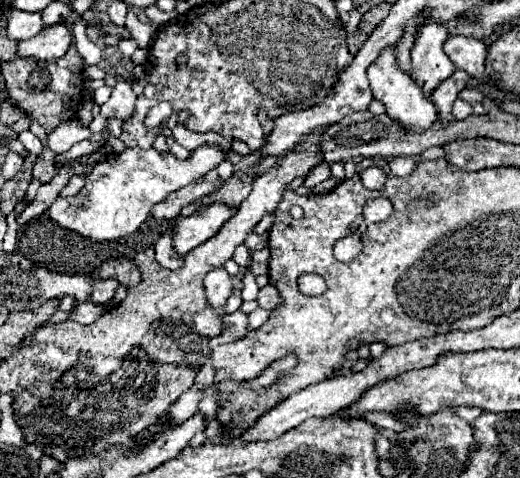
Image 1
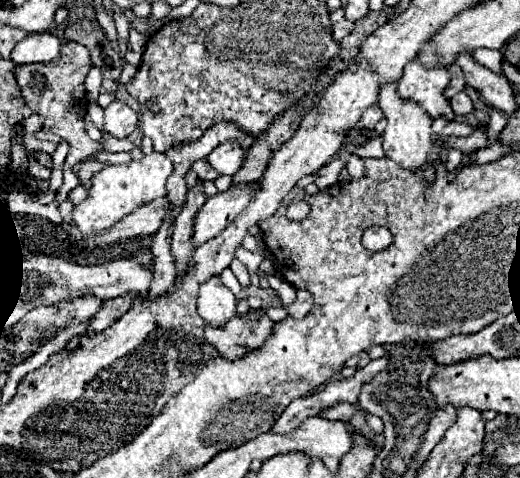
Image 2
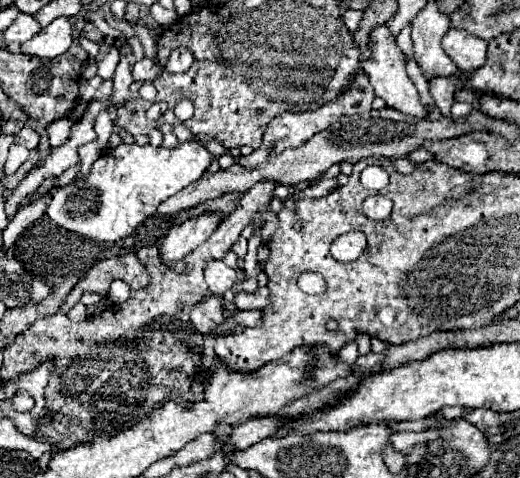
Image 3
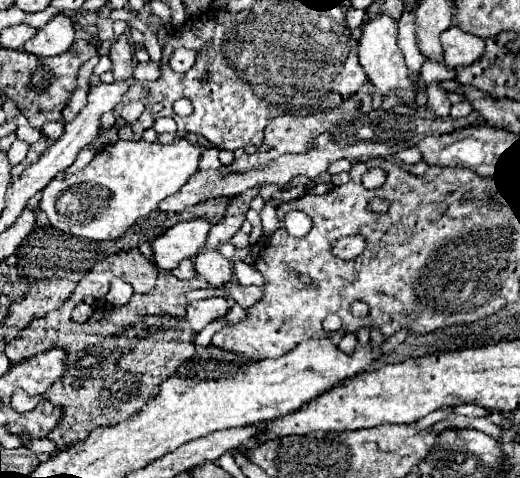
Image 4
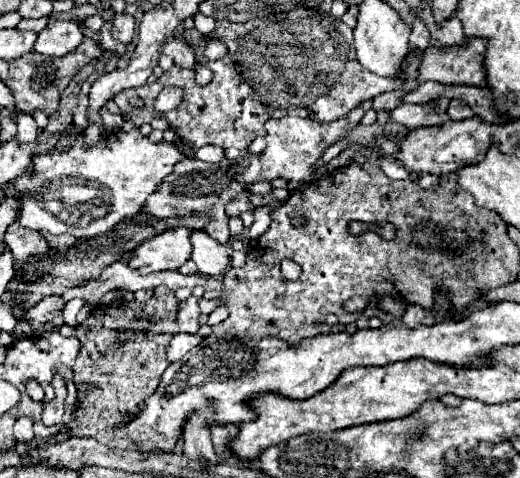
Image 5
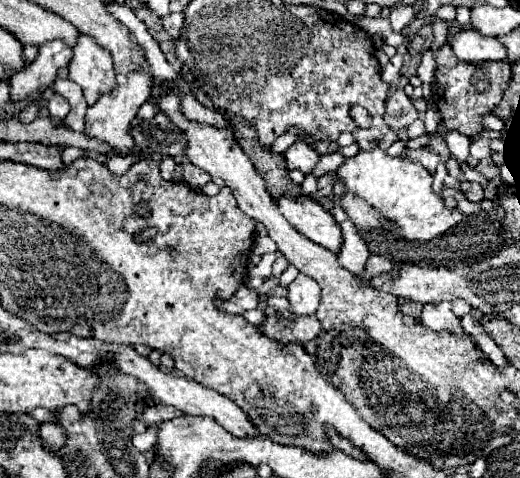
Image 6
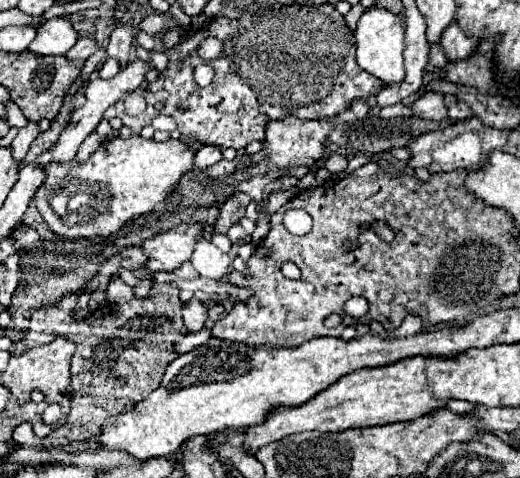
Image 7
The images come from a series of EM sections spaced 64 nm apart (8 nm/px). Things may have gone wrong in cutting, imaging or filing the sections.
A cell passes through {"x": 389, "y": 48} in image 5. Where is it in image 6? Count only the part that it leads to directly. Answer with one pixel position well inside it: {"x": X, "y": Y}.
{"x": 109, "y": 119}

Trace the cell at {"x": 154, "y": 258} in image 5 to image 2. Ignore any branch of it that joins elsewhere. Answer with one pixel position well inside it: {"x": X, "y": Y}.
{"x": 219, "y": 212}

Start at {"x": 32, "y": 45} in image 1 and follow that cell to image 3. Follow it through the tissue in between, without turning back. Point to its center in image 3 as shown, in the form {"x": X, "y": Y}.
{"x": 52, "y": 42}

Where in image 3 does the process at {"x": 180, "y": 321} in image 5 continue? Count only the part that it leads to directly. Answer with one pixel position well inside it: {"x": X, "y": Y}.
{"x": 207, "y": 317}

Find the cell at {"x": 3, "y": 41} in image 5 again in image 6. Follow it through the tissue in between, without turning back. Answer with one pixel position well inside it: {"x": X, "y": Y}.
{"x": 486, "y": 20}

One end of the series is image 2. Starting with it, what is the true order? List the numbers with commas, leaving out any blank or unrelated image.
2, 6, 1, 3, 4, 7, 5

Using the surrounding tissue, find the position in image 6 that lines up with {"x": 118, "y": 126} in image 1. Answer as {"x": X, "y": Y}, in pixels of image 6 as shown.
{"x": 401, "y": 126}

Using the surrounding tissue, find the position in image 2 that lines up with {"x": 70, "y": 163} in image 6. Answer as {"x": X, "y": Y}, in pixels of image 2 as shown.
{"x": 449, "y": 163}

